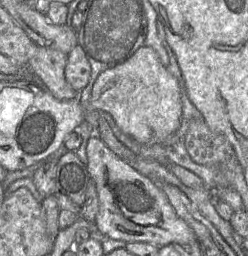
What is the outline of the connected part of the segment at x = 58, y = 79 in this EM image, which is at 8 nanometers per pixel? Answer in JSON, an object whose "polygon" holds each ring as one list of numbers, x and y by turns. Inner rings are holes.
{"polygon":[[38,46,29,60,29,69,41,80,46,89,59,100,78,98,79,92,65,78,67,55,59,50]]}

